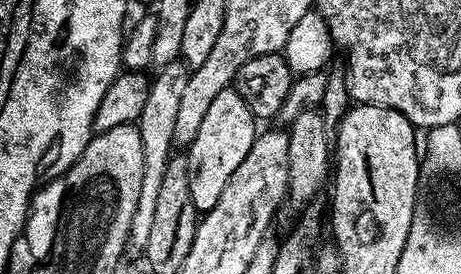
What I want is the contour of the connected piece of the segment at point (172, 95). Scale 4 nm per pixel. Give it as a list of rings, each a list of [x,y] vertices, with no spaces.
[[[177,60],[159,67],[156,78],[154,76],[151,79],[150,96],[146,96],[146,105],[142,107],[142,116],[138,123],[142,136],[144,171],[142,192],[138,192],[138,208],[134,212],[128,233],[129,251],[143,252],[146,240],[150,240],[150,227],[154,224],[154,204],[158,204],[158,191],[162,188],[162,172],[166,172],[166,164],[174,146],[174,124],[178,120],[178,107],[182,101],[182,92],[186,88],[189,73],[183,61]]]

